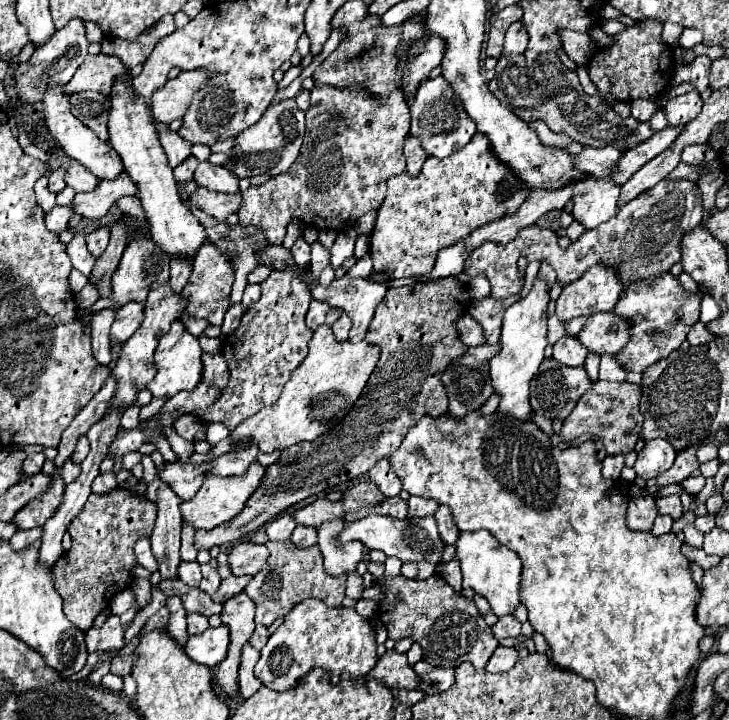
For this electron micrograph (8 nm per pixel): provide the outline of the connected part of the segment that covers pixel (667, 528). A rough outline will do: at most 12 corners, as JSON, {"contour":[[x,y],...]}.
{"contour":[[657,516],[651,534],[661,536],[671,532],[673,518]]}

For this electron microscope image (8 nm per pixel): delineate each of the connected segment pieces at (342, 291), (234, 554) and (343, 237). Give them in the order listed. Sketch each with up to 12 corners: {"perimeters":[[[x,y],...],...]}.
{"perimeters":[[[369,278],[311,288],[315,300],[341,308],[353,322],[351,342],[365,338],[385,284]],[[243,542],[229,552],[235,576],[255,576],[267,546]],[[355,228],[337,234],[331,246],[331,266],[353,256]]]}

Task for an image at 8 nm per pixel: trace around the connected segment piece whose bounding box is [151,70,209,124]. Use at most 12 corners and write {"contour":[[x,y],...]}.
{"contour":[[179,72],[153,94],[153,118],[183,118],[209,74]]}

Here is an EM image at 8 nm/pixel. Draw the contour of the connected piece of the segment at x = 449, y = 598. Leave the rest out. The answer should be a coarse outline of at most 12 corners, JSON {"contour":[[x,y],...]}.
{"contour":[[437,574],[389,578],[379,618],[439,668],[485,668],[499,646]]}

